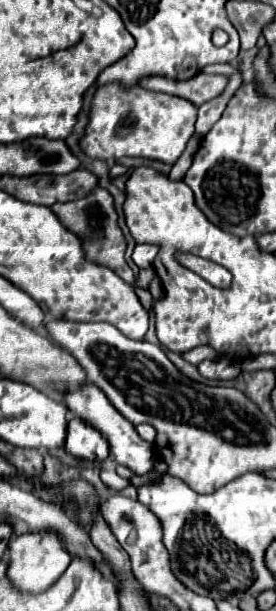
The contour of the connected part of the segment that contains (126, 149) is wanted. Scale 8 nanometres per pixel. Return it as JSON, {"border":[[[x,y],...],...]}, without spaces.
{"border":[[[111,84],[95,92],[89,110],[89,124],[85,126],[85,134],[79,144],[89,158],[97,160],[113,162],[121,156],[141,156],[173,164],[193,136],[195,120],[197,108],[185,98]]]}

